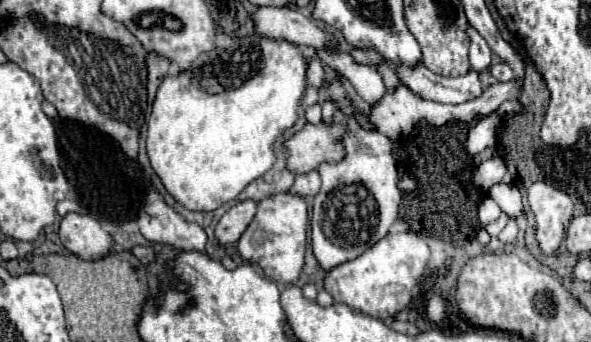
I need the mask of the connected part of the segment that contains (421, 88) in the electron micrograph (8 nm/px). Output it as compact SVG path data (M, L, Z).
M420 64L416 68L400 66L398 74L422 98L442 104L462 104L482 94L480 76L474 70L458 78L446 78L430 72L426 66Z

